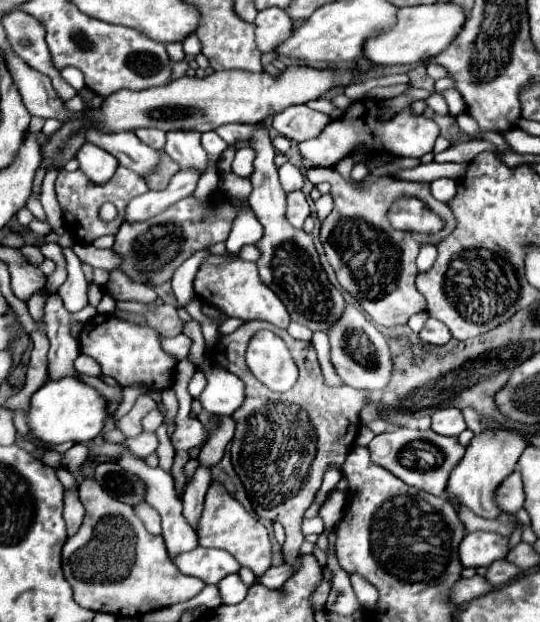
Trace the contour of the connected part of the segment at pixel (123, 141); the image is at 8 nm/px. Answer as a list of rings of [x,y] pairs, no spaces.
[[[91,127],[91,129],[87,129],[85,137],[89,143],[103,147],[113,157],[117,157],[119,165],[133,169],[141,177],[151,175],[161,161],[161,153],[157,149],[145,145],[133,131],[105,133],[101,129]]]

